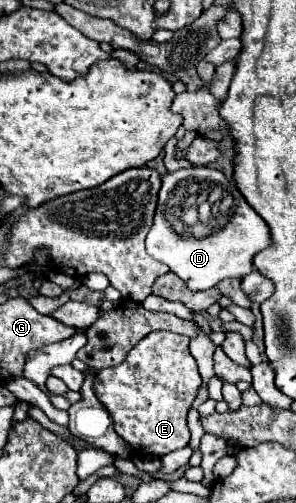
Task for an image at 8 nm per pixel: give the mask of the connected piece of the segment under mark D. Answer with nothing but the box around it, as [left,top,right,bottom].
[146,166,272,290]

